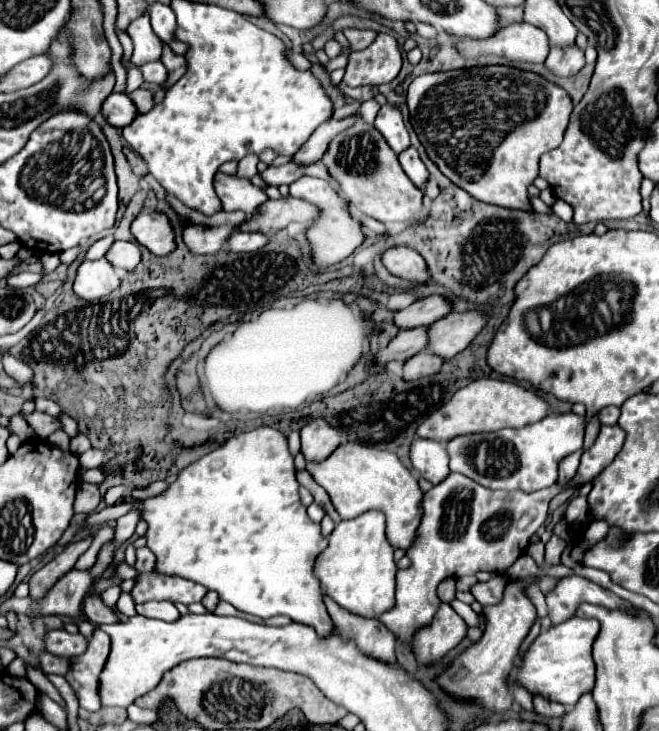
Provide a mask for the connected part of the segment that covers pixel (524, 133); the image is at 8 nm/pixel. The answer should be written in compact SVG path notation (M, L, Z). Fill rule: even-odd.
M476 65L470 69L424 73L410 83L406 97L410 121L420 143L424 145L428 157L452 183L460 185L484 203L512 209L532 209L528 201L528 185L532 185L538 177L540 155L562 143L574 107L566 89L532 71L506 65Z

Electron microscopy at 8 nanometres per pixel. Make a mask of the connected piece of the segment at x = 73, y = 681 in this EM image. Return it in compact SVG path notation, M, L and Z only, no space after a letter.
M96 629L90 647L80 657L72 659L72 673L68 673L68 681L74 687L80 707L86 707L90 711L98 711L102 707L98 687L100 687L100 673L106 665L110 653L110 637Z

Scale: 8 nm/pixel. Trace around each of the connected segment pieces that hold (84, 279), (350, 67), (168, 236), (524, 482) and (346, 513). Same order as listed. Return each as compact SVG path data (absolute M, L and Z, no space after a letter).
M108 259L84 261L74 281L74 293L80 299L98 299L112 293L120 285L120 275Z
M378 33L376 41L362 49L352 51L346 65L344 83L348 87L360 85L382 85L390 83L402 67L402 49L393 36Z
M140 213L132 221L132 235L154 255L168 255L176 249L174 227L164 213Z
M552 413L538 423L522 429L498 429L492 433L474 433L454 437L446 443L450 469L470 477L488 489L538 491L558 479L558 461L568 453L582 449L584 417L574 413Z
M348 441L338 445L336 451L330 453L330 457L326 457L324 461L308 461L306 471L318 485L328 491L342 519L354 519L360 513L378 509L386 515L386 537L394 549L398 547L406 551L416 539L414 531L420 525L422 517L422 491L418 487L418 481L394 453Z

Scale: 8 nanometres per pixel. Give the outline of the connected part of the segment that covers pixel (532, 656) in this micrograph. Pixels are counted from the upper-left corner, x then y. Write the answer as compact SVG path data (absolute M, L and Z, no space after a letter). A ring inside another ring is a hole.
M572 617L540 633L538 639L532 643L530 651L526 653L522 667L510 673L508 677L510 685L520 683L532 695L544 693L544 697L548 697L550 701L556 701L568 707L576 705L584 693L590 693L594 689L596 665L592 659L592 645L598 637L598 631L600 631L600 623L596 619Z

